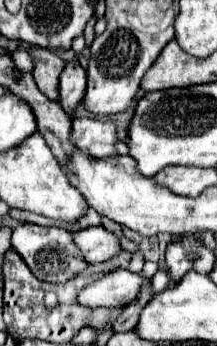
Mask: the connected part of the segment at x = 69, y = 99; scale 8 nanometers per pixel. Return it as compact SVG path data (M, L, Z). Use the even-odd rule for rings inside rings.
M71 60L61 78L59 78L59 104L65 112L73 112L77 104L85 96L85 86L87 86L87 74L81 68L79 60Z

